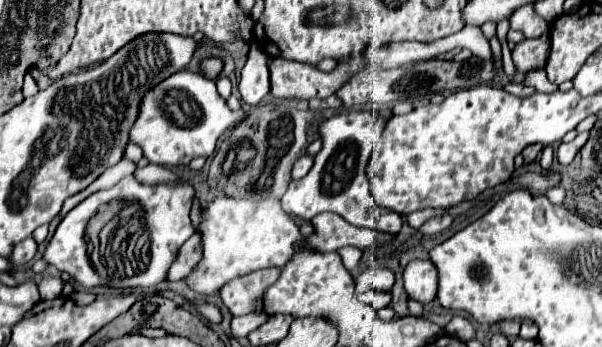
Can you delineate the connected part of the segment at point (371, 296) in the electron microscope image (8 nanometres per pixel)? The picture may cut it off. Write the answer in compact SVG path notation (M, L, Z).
M371 289L363 294L362 299L365 304L370 305L374 310L379 310L379 308L389 306L389 302L391 302L391 293Z

